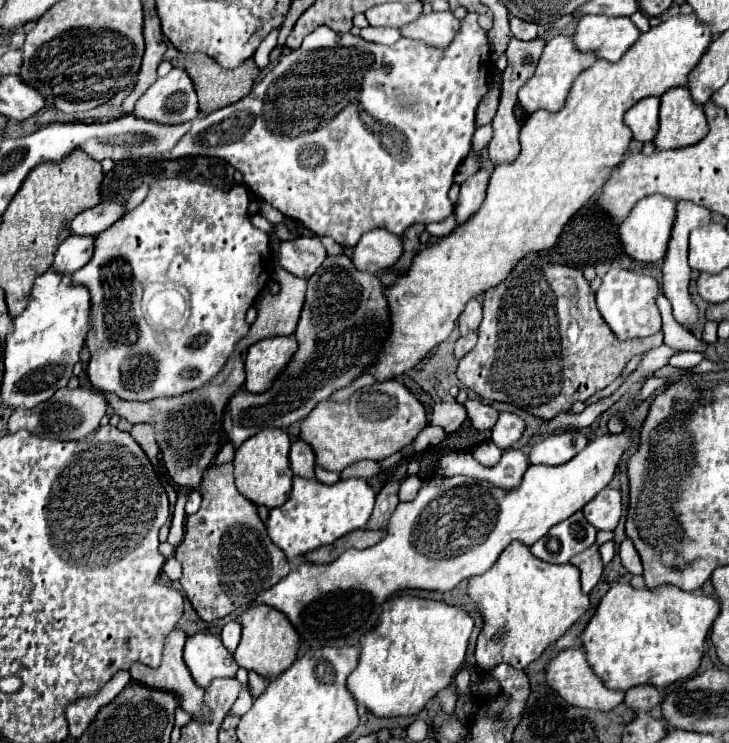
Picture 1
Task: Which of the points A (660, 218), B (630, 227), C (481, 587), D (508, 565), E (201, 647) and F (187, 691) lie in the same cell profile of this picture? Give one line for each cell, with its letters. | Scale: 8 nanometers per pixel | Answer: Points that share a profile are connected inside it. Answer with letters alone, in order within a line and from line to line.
A B
C D
E
F

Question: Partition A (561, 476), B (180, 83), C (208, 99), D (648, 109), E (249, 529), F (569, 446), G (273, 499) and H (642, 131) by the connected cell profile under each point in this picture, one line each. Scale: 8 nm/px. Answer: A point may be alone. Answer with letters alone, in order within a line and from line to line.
A
B
C
D H
E
F
G

